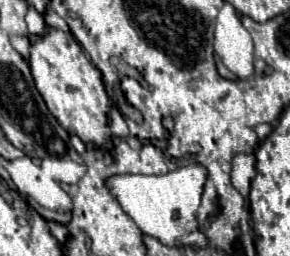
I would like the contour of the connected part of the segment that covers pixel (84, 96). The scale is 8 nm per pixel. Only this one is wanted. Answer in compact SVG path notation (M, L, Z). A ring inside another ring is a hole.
M46 25L48 31L40 35L36 41L30 41L30 57L28 65L32 71L32 79L36 83L38 93L46 101L50 113L58 119L58 123L76 133L84 143L102 145L106 139L112 139L108 127L108 115L112 109L112 101L106 95L102 73L88 61L80 43L64 31Z

